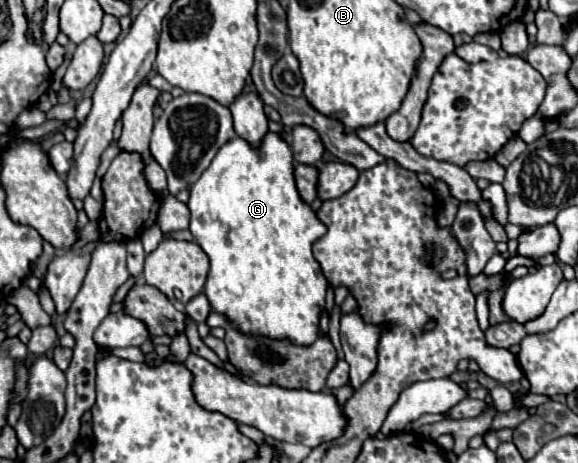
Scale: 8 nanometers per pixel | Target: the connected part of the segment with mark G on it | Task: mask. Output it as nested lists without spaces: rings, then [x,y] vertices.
[[[268,131],[258,149],[252,149],[240,137],[224,143],[210,167],[190,187],[190,233],[210,259],[204,293],[216,313],[224,315],[240,333],[312,345],[318,339],[318,321],[328,289],[328,281],[312,257],[312,243],[324,235],[326,227],[300,199],[292,161],[290,145],[272,131]]]

